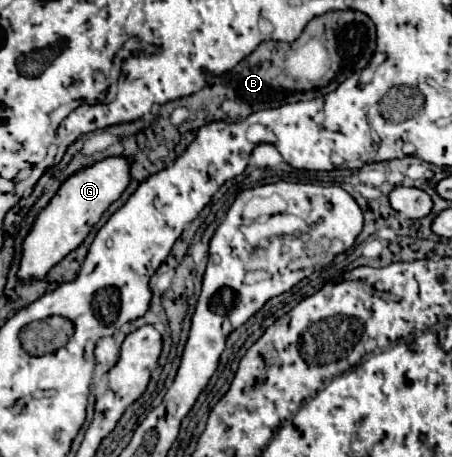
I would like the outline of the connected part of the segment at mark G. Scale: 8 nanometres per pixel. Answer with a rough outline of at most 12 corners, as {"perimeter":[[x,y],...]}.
{"perimeter":[[131,158],[71,174],[25,236],[17,278],[43,280],[131,182]]}

